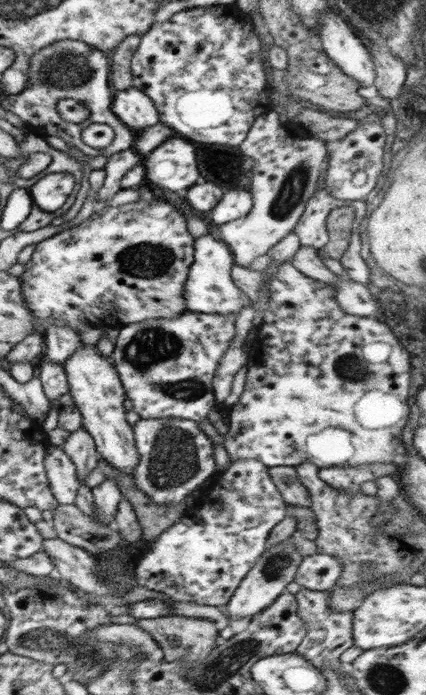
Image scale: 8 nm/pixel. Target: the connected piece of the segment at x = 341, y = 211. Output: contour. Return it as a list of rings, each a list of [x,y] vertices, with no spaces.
[[[350,203],[334,208],[326,220],[329,241],[323,248],[317,249],[317,254],[322,257],[340,260],[350,242],[356,213]]]

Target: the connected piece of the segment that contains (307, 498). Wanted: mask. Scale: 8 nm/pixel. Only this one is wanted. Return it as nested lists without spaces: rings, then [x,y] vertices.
[[[273,466],[268,467],[268,473],[272,478],[275,486],[280,492],[281,499],[288,505],[312,507],[312,498],[308,488],[300,482],[298,471],[293,466]]]

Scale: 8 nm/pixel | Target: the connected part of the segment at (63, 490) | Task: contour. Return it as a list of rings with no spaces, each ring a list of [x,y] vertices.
[[[50,446],[44,454],[44,467],[55,500],[62,505],[74,505],[81,486],[74,461],[61,446]]]

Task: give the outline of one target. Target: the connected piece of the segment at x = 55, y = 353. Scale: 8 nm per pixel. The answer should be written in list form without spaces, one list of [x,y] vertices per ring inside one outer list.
[[[48,321],[44,336],[46,341],[44,357],[48,357],[50,361],[62,366],[66,359],[82,345],[80,336],[74,329],[62,324],[56,325],[54,321]]]

